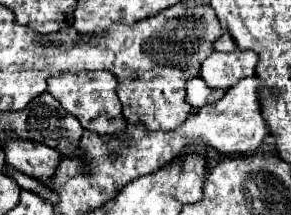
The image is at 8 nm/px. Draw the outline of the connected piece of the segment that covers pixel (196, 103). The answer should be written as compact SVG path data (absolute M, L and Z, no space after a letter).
M200 77L190 79L190 81L186 83L186 101L188 101L192 107L204 107L204 105L208 105L208 103L214 103L214 101L218 101L224 93L226 93L226 89L212 89L212 87L208 87Z

